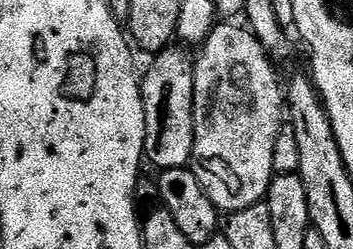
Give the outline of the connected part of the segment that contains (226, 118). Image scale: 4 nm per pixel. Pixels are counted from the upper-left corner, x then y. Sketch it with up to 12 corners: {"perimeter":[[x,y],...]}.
{"perimeter":[[251,30],[194,62],[190,169],[220,212],[265,201],[286,110]]}

